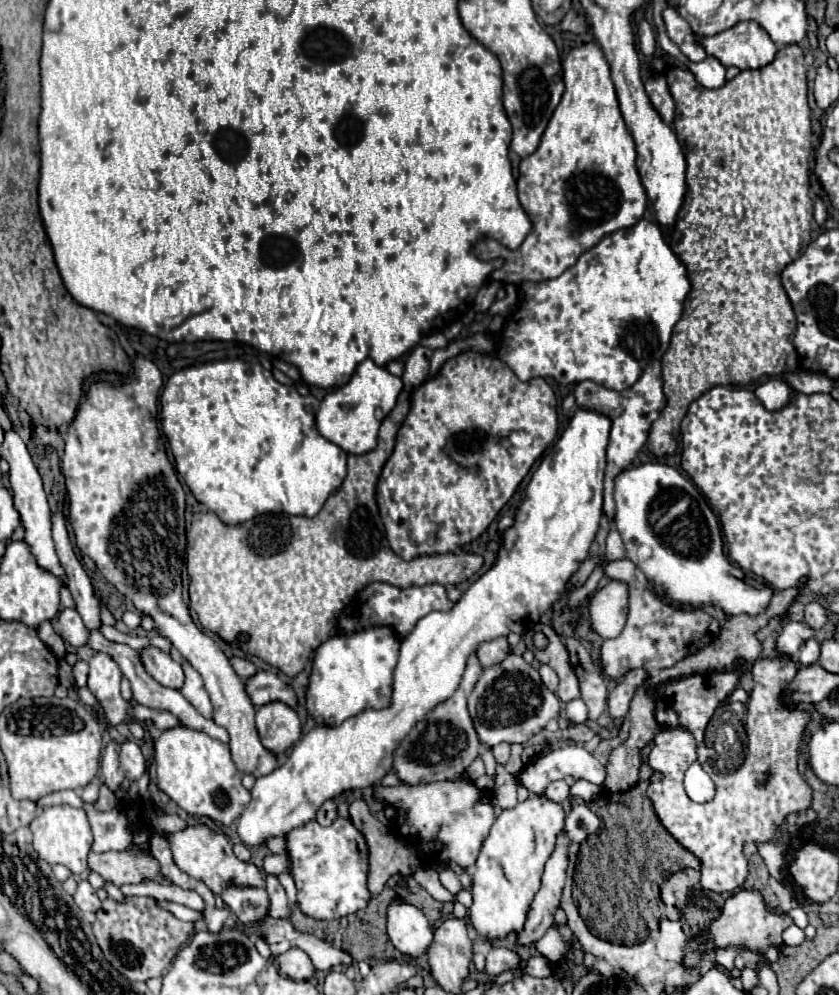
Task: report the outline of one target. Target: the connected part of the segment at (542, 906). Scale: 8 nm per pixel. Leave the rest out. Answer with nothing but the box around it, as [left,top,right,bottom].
[518,830,570,946]

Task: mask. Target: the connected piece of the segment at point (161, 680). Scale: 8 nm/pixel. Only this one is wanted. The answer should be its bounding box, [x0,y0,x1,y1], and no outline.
[140,648,184,690]

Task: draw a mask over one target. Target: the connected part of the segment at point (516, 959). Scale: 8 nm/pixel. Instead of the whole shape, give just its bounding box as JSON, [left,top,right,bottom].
[486,948,520,978]

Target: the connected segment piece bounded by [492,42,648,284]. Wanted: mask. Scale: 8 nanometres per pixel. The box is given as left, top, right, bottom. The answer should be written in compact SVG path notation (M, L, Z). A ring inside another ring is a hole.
M588 42L576 52L570 52L562 68L566 92L550 118L538 150L524 158L518 166L518 200L532 222L532 230L518 250L506 254L502 268L492 272L492 278L500 282L522 284L556 278L566 268L574 266L578 256L594 248L594 244L598 244L604 236L638 224L646 210L648 200L636 170L634 140L622 120L610 68L602 50L596 42Z

